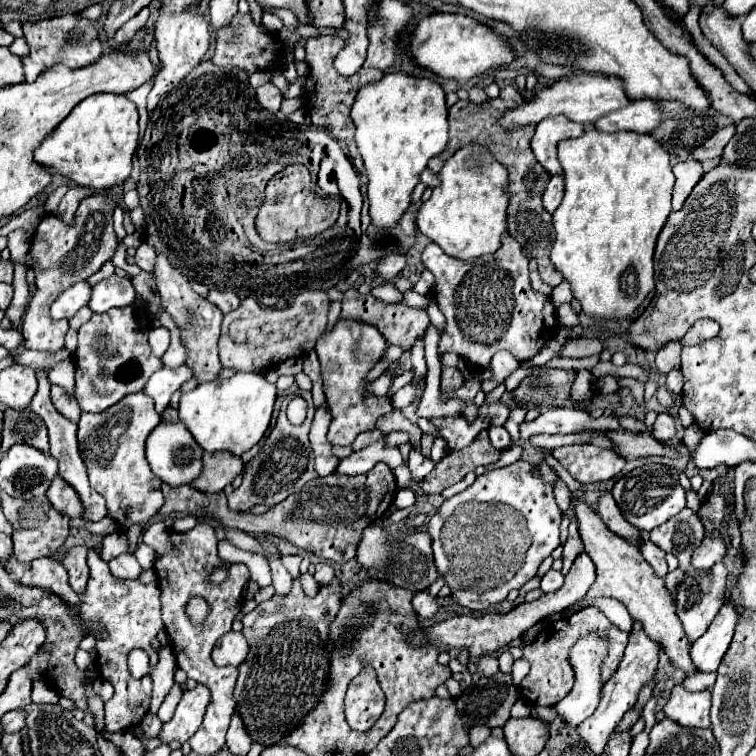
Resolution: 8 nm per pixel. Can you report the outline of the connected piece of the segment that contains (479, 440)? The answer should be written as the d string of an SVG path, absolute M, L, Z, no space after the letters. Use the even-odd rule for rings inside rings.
M482 430L470 446L466 446L458 452L448 452L434 466L434 470L422 480L422 492L440 494L444 488L462 480L468 472L476 470L478 466L494 464L498 458L500 458L500 450L496 450L490 444L488 430Z

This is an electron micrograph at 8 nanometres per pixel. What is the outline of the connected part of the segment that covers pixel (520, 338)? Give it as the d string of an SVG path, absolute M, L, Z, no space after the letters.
M504 234L498 252L472 262L450 258L430 242L422 252L422 264L436 278L434 298L446 316L446 328L438 342L440 354L456 352L478 368L486 368L500 350L512 352L518 362L528 362L556 336L558 320L552 298L532 290L528 258L510 234Z

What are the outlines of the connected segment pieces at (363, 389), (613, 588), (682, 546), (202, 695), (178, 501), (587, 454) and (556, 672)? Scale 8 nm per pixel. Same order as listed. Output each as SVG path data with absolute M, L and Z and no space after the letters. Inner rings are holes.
M338 320L332 332L322 334L316 344L316 354L322 366L324 394L326 404L332 414L332 422L328 428L328 442L338 446L350 446L360 432L372 430L376 420L394 410L392 398L388 396L370 396L370 382L366 380L372 366L384 356L388 342L384 336L370 324L356 324L354 320Z
M578 502L574 510L576 510L578 524L580 524L580 538L584 540L584 546L586 546L584 550L590 554L592 562L596 564L596 582L592 584L592 588L588 590L580 606L588 606L588 600L596 596L610 596L610 598L620 600L628 608L630 616L642 622L644 632L654 642L660 644L662 652L670 658L670 662L676 668L684 670L686 674L696 674L698 670L690 658L690 640L686 638L682 622L676 614L676 604L664 584L664 578L654 574L654 570L642 558L636 544L630 544L628 540L614 536L614 532L606 528L600 516L594 510L590 510L584 502Z
M684 508L682 512L672 516L666 524L650 532L650 540L664 552L672 552L678 558L680 568L684 572L692 572L690 556L694 548L702 542L702 538L704 538L704 526L696 516L696 512L690 508Z
M198 684L192 690L186 690L180 704L176 706L176 712L168 724L162 726L160 740L162 742L186 742L202 724L202 716L206 706L210 704L210 690L202 684Z
M380 462L376 464L370 472L360 474L360 476L326 476L326 478L314 478L302 492L292 494L290 498L282 500L280 504L272 506L266 514L254 516L246 512L230 512L226 506L226 496L224 492L218 494L206 494L190 486L182 488L170 488L168 484L162 486L164 494L164 506L158 510L160 516L170 516L174 512L200 512L200 510L210 510L214 518L230 528L240 528L250 534L268 534L268 536L280 536L294 546L308 550L320 558L332 560L332 562L348 562L356 556L354 548L358 544L358 536L362 534L362 528L366 524L378 520L388 506L394 500L396 494L396 478L392 470Z
M564 446L552 450L552 456L582 484L610 480L626 464L616 452L598 446Z
M588 606L588 608L578 610L570 618L560 618L558 622L552 622L536 636L536 640L532 644L524 646L524 658L530 662L530 672L520 682L520 696L524 702L528 702L530 706L536 706L536 704L554 706L570 692L570 688L574 684L574 674L572 674L572 668L570 668L566 656L568 656L568 650L574 644L574 640L578 640L578 636L582 636L590 630L598 630L604 636L604 640L610 642L610 652L608 652L606 664L602 666L602 680L606 682L614 674L614 670L618 668L618 662L622 660L622 652L628 644L628 634L618 630L616 626L612 626L608 622L608 618L596 606Z

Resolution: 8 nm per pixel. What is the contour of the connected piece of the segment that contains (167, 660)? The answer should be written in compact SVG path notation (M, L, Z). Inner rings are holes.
M164 646L160 650L160 662L152 670L152 680L154 680L154 692L152 692L152 704L150 704L152 714L158 712L162 700L174 686L174 670L176 670L174 664L176 664L176 658L174 658L172 648Z

